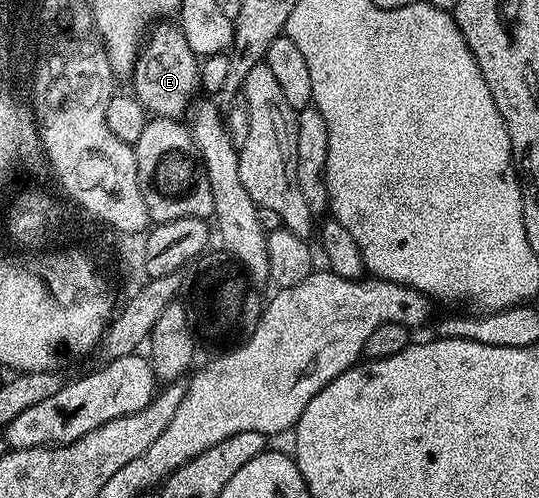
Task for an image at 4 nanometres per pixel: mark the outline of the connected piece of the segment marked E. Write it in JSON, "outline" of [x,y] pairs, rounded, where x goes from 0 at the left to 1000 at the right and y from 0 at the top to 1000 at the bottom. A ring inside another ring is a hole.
{"outline":[[[315,42],[280,52],[267,78],[267,94],[269,100],[249,122],[249,197],[260,203],[263,217],[280,233],[336,241],[362,205],[360,181],[365,185],[371,175],[369,114],[351,96],[338,56],[321,44],[315,48]]]}

